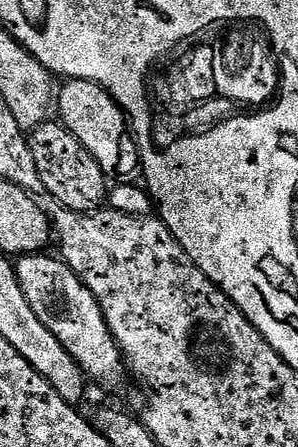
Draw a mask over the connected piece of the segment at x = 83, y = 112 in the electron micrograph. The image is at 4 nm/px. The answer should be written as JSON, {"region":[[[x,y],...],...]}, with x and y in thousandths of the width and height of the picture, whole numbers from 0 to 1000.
{"region":[[[218,179],[201,199],[201,262],[232,298],[248,300],[315,347],[315,356],[342,374],[352,396],[403,409],[446,403],[443,360],[416,336],[416,298],[423,306],[423,264],[403,233],[379,221],[326,181]]]}

